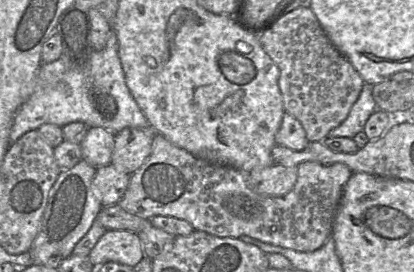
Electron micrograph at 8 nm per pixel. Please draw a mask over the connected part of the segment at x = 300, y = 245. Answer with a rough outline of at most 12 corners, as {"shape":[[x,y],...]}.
{"shape":[[155,133],[118,205],[297,252],[331,237],[347,166],[282,197]]}

